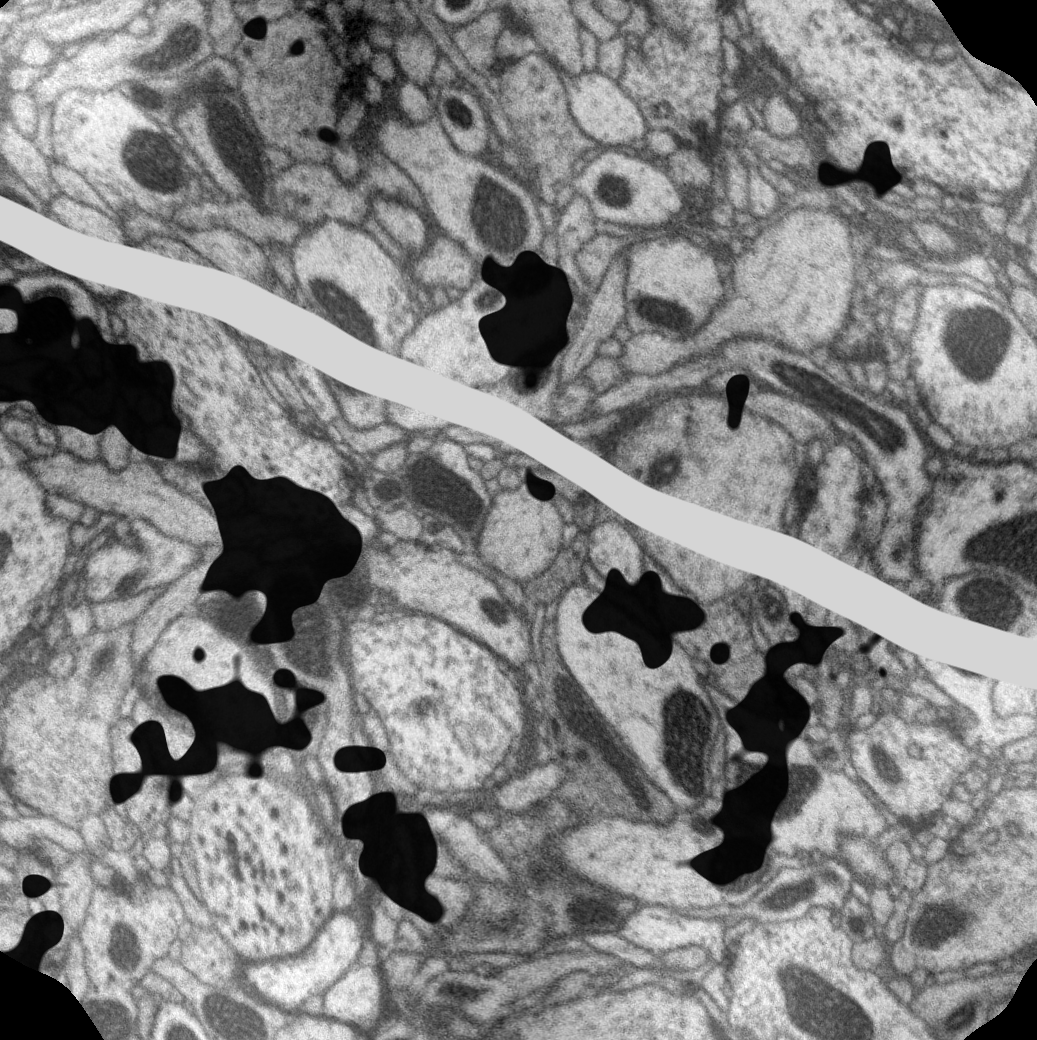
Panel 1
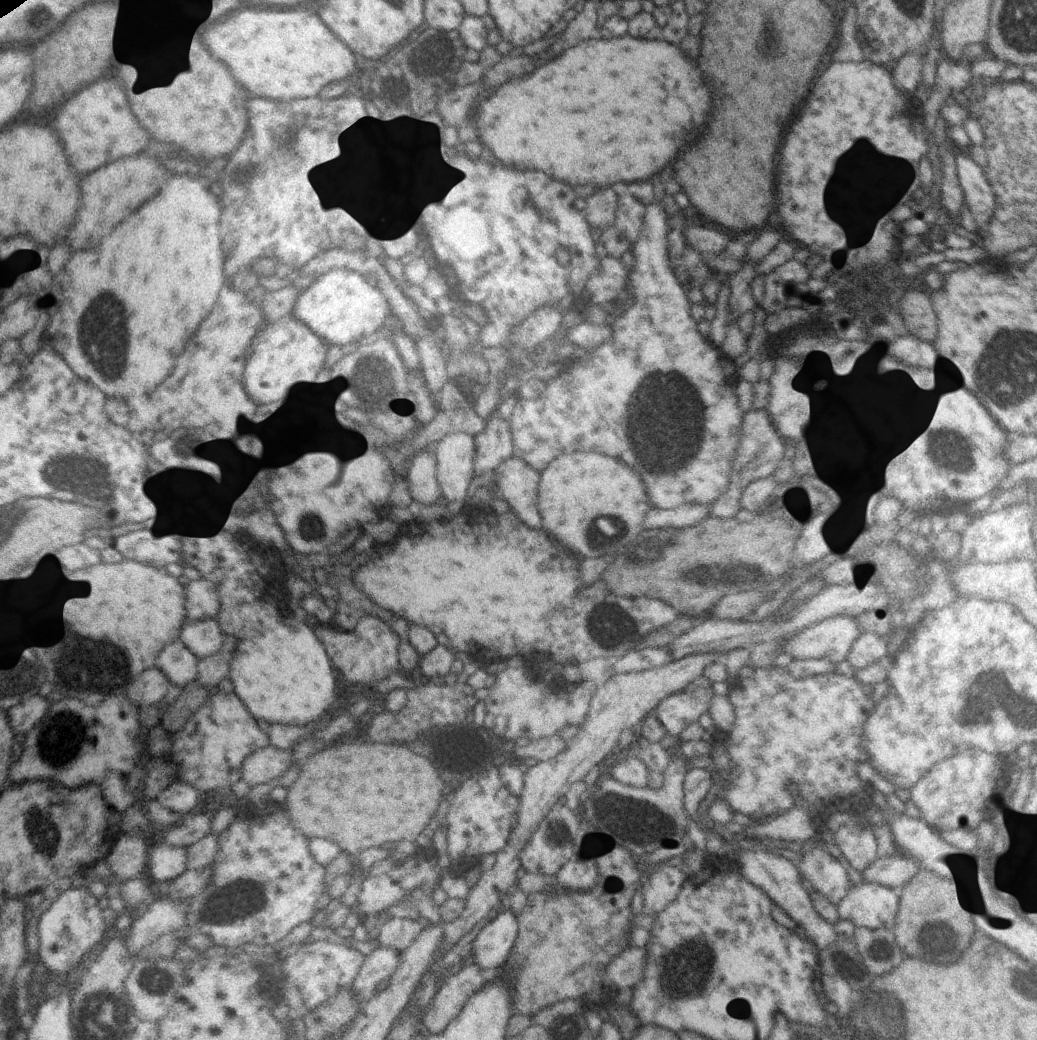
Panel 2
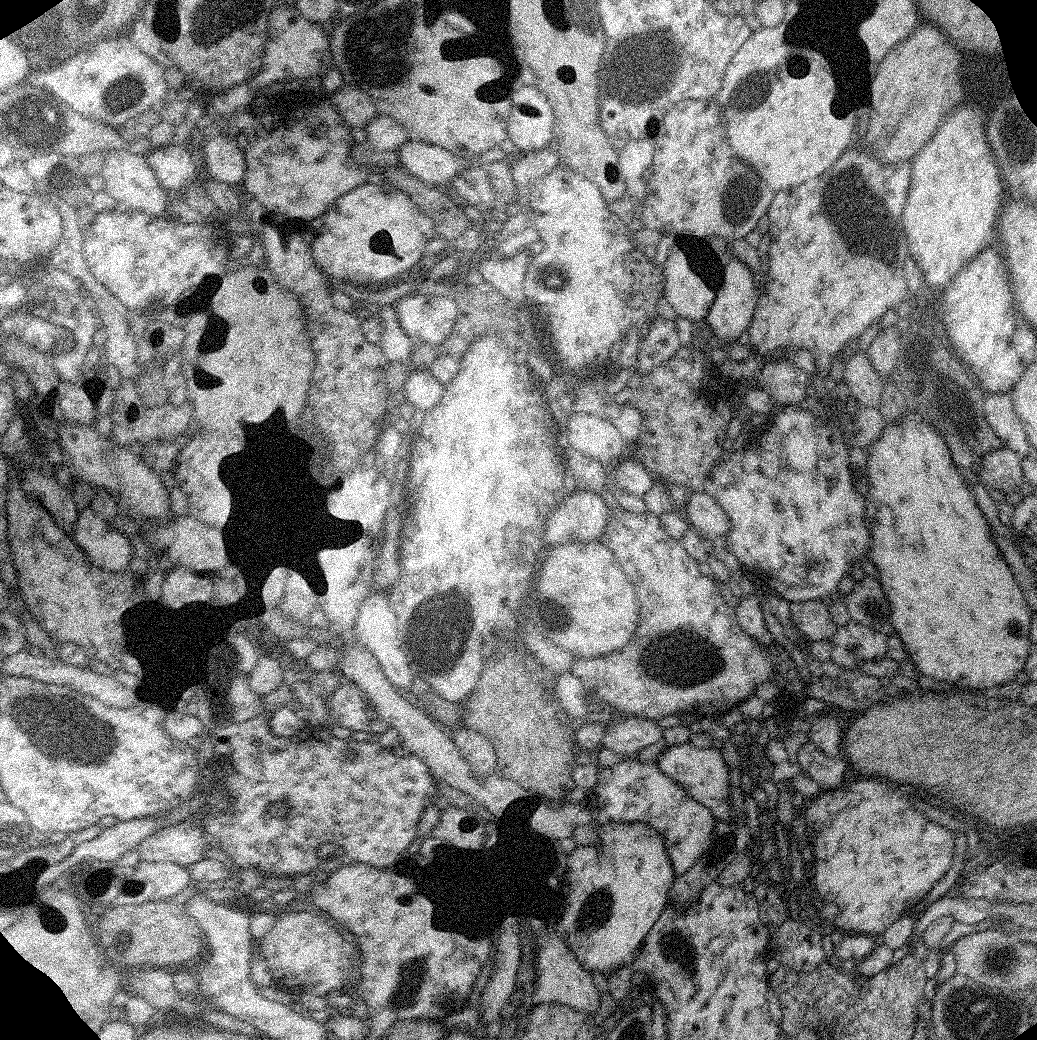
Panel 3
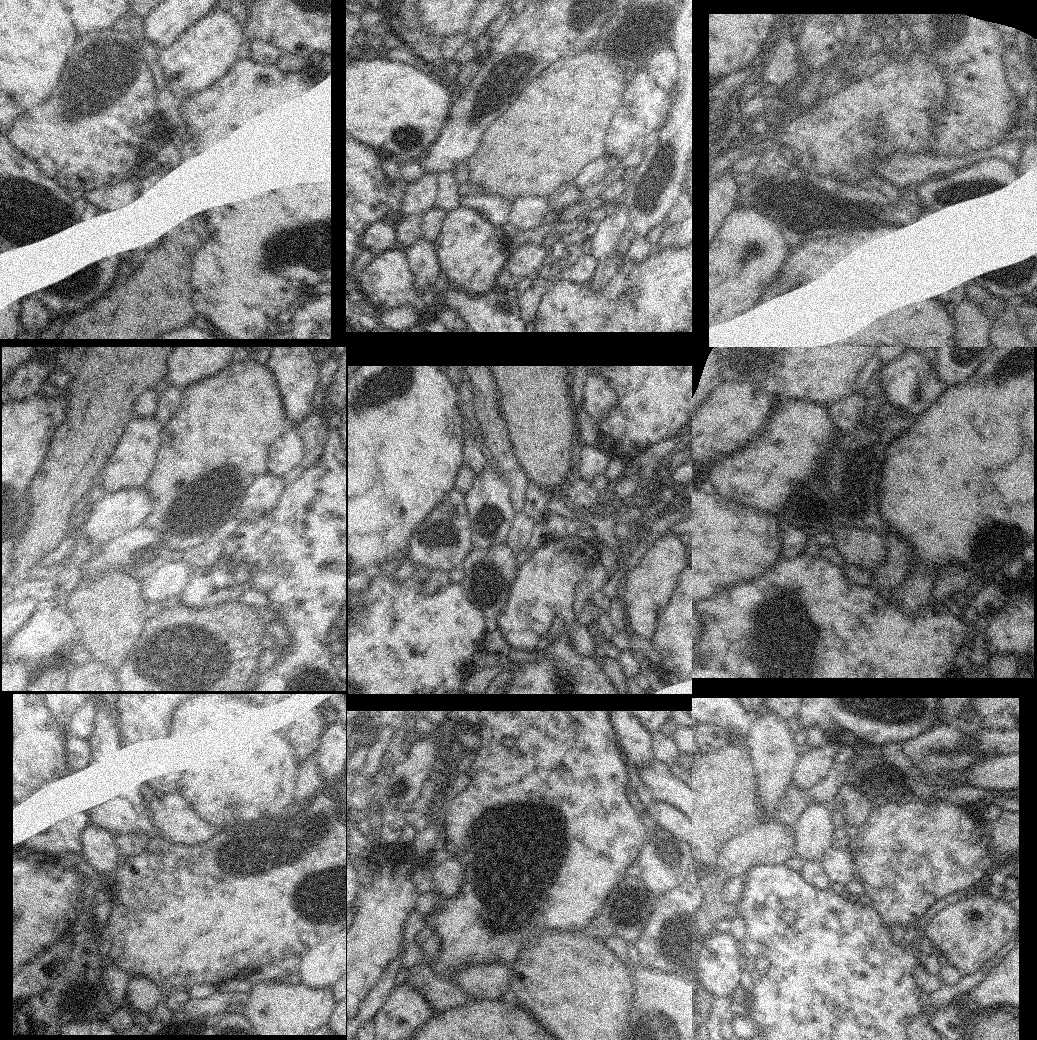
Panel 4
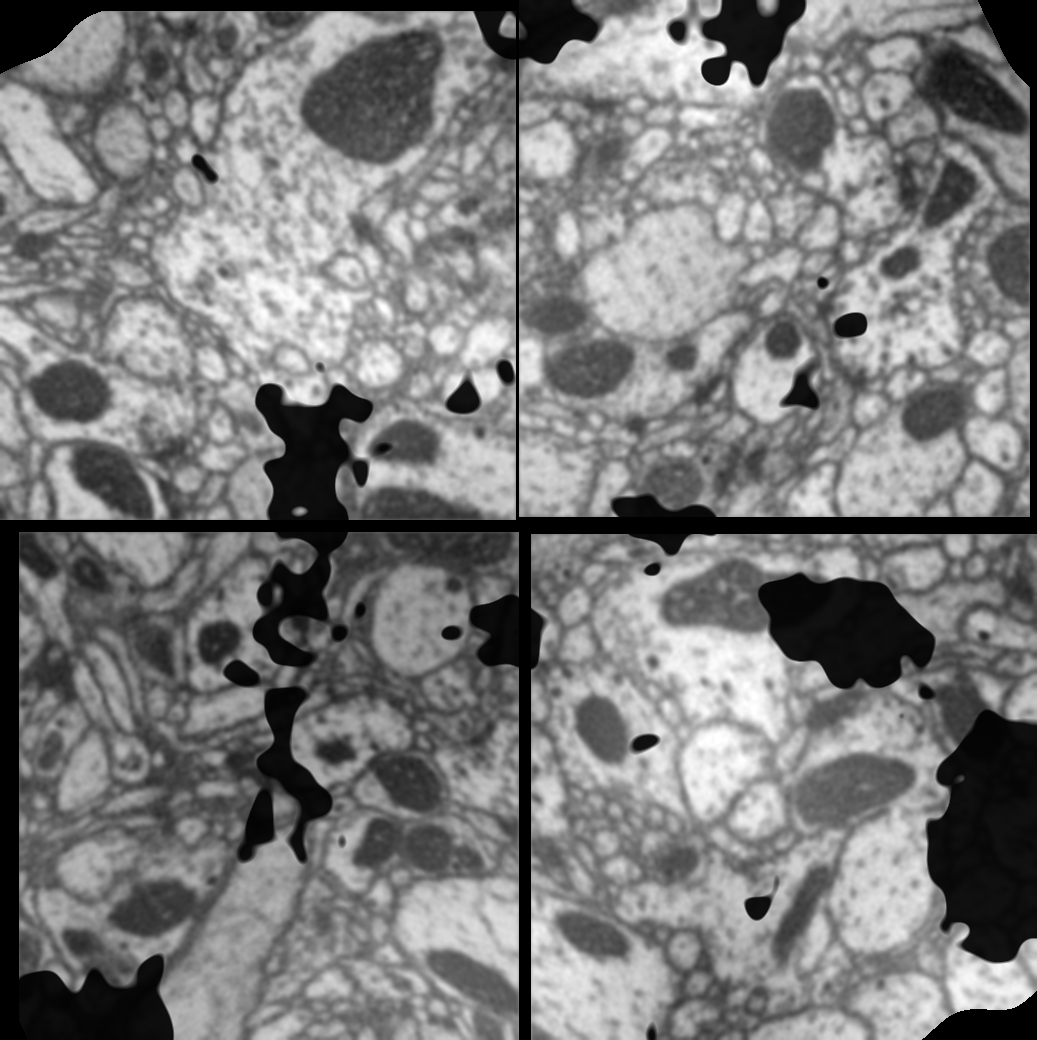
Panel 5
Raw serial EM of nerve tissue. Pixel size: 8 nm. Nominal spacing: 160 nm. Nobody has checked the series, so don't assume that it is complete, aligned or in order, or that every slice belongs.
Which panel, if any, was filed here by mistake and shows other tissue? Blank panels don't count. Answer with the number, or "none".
1

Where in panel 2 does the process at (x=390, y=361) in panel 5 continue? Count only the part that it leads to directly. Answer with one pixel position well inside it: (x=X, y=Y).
(x=676, y=712)

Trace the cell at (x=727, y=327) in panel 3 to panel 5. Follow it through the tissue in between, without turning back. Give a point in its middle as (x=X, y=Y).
(x=762, y=811)

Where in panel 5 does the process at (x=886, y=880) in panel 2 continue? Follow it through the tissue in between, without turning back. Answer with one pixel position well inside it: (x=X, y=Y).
(x=55, y=174)

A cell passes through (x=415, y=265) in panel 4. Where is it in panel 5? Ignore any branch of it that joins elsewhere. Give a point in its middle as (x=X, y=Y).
(x=823, y=229)

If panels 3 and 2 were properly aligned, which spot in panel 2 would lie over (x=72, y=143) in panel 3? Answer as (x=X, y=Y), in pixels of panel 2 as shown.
(x=127, y=969)

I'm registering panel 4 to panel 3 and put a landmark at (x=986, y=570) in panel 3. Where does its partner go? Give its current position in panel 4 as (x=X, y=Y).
(x=364, y=417)

